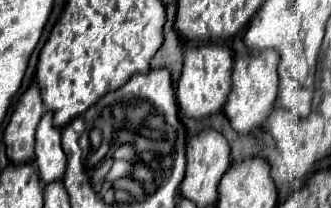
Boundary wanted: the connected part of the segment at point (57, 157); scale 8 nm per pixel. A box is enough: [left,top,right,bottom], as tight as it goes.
[34,113,68,185]

